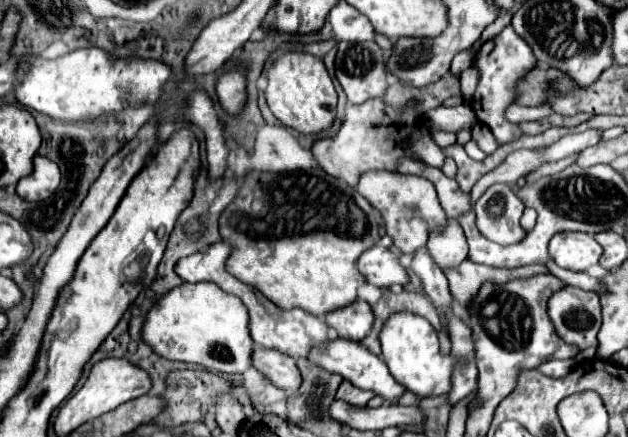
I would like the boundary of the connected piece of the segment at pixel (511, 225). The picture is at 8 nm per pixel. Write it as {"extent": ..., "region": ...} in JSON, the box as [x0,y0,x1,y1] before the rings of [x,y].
{"extent":[473,184,525,246],"region":[[[509,184],[489,186],[475,202],[473,210],[477,216],[477,228],[487,240],[509,246],[525,238],[525,230],[519,222],[525,206],[519,202],[519,198],[515,198],[515,192]]]}

